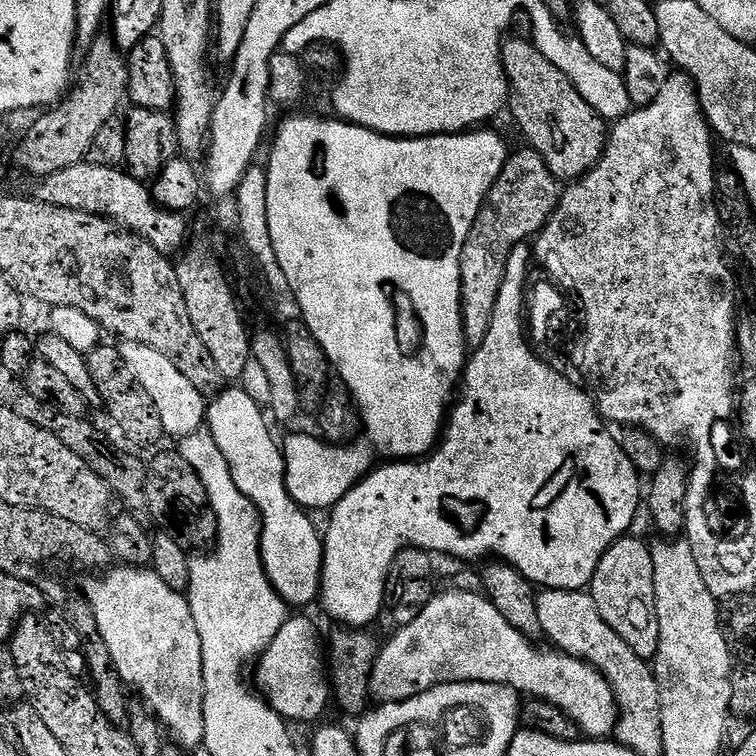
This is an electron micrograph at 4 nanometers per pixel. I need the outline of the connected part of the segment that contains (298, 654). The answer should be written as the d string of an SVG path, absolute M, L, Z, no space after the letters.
M308 614L293 615L278 630L278 634L268 644L267 650L260 655L256 668L256 684L260 696L287 722L297 720L300 724L308 724L316 720L330 708L330 673L326 667L326 648L320 644L320 632Z

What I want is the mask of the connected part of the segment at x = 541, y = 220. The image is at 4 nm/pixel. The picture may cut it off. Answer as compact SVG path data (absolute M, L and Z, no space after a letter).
M524 146L521 152L513 151L509 155L502 174L488 191L485 200L470 234L466 238L466 246L462 246L462 322L464 336L469 345L475 346L486 338L486 330L490 330L490 318L494 318L494 306L498 303L498 290L502 290L502 278L506 274L506 262L516 244L531 241L547 224L548 220L557 215L562 195L561 181L556 179L556 173L546 166L546 162L531 146Z

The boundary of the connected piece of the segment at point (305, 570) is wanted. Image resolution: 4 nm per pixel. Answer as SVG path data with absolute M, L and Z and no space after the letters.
M228 386L223 389L207 405L207 419L206 419L206 428L207 431L212 433L212 437L214 438L214 442L218 444L218 450L222 450L222 458L226 458L226 466L230 470L230 474L234 478L234 482L236 483L236 489L239 490L242 494L246 494L246 498L250 498L250 502L255 506L258 510L258 514L260 515L260 557L262 558L262 562L264 563L264 569L266 570L266 574L268 575L268 581L274 586L274 590L278 596L281 596L284 601L286 601L289 606L296 610L304 610L307 604L316 604L319 594L320 594L320 579L322 578L322 574L324 573L324 542L321 536L321 533L316 532L316 524L311 520L309 513L305 511L305 509L301 508L300 505L294 502L294 498L288 492L288 487L286 486L286 478L284 477L284 454L281 448L281 445L276 444L276 440L272 437L272 432L268 429L268 424L264 421L264 414L266 418L265 409L258 402L254 402L254 398L250 398L250 394L246 394L244 389L239 386Z

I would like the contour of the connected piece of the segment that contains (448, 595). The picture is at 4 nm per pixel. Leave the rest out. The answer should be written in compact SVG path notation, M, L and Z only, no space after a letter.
M451 591L444 592L441 596L440 593L433 595L422 614L418 614L418 618L410 622L410 626L391 633L389 640L392 641L381 647L370 678L370 696L373 701L381 705L402 703L417 692L430 690L436 684L468 684L473 680L483 684L502 684L518 693L558 706L558 710L567 713L579 724L585 737L611 737L615 733L619 712L616 709L612 688L600 671L576 656L567 656L565 652L535 648L532 645L535 643L518 630L514 630L514 626L510 626L510 622L506 622L506 618L498 614L498 610L489 602L488 597L479 591Z

